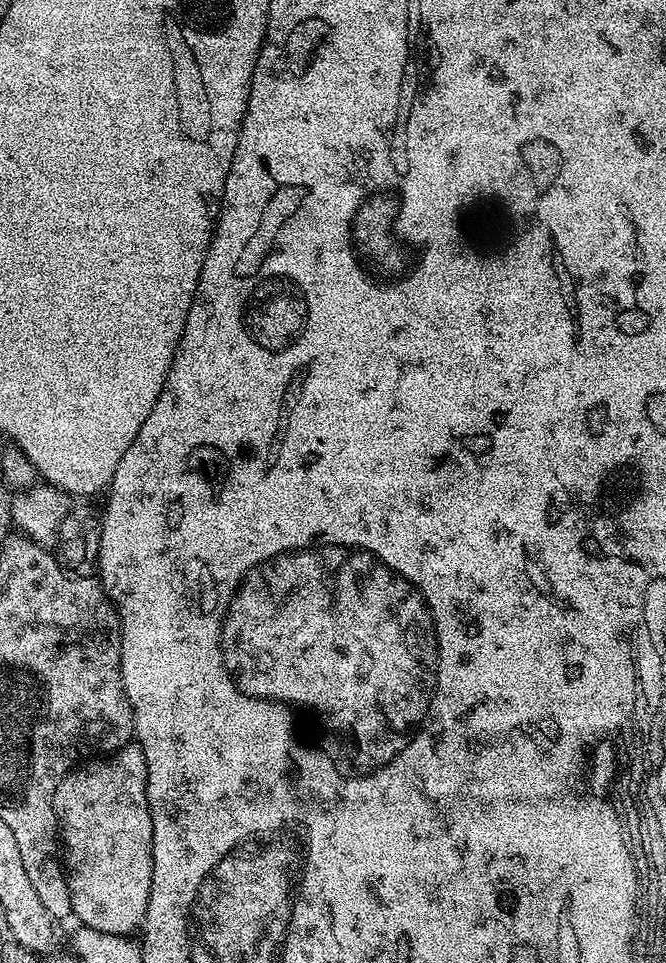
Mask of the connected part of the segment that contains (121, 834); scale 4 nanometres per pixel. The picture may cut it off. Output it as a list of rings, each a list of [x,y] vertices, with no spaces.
[[[130,742],[117,752],[73,767],[62,782],[58,782],[52,796],[52,808],[56,812],[62,856],[66,861],[72,916],[80,919],[83,927],[100,930],[102,934],[132,936],[135,928],[137,931],[143,925],[152,885],[152,819],[148,805],[146,754],[142,754],[139,744]]]

